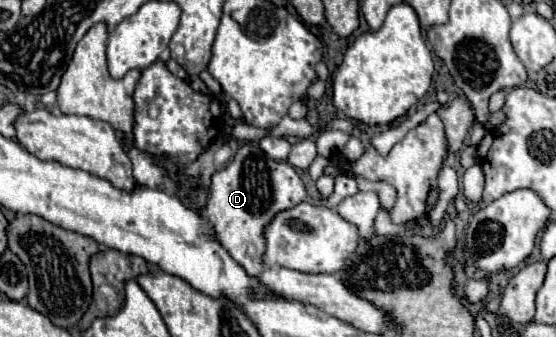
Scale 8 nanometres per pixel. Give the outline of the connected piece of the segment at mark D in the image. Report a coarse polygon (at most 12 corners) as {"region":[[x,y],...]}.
{"region":[[245,142],[211,180],[205,216],[247,276],[265,226],[317,202],[289,162]]}

